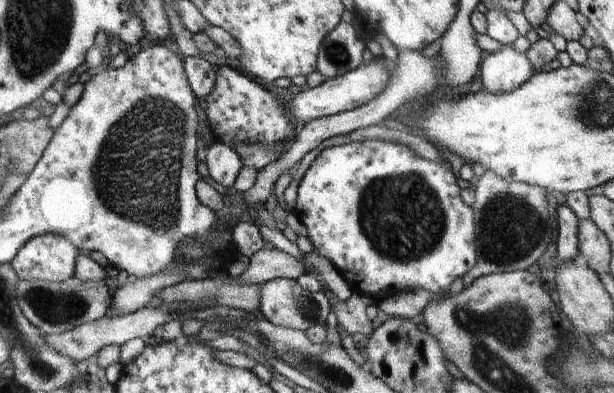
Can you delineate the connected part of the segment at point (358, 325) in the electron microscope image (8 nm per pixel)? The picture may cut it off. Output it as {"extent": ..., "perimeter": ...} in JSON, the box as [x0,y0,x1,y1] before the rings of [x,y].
{"extent":[329,292,374,336],"perimeter":[[[352,292],[350,298],[341,301],[336,296],[329,297],[330,309],[334,310],[337,317],[338,328],[345,331],[347,335],[359,333],[368,336],[374,332],[374,322],[367,318],[365,309],[372,302],[369,295]]]}

